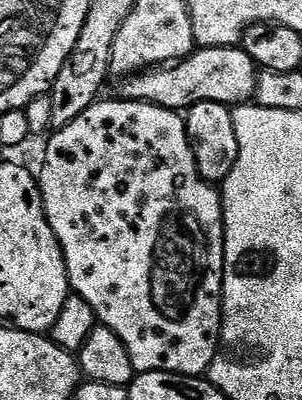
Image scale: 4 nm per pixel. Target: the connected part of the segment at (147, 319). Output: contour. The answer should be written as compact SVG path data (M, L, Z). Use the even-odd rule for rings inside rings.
M113 98L99 99L88 110L84 110L84 114L80 114L80 118L76 118L68 126L57 129L53 133L54 137L46 144L46 157L42 160L42 176L37 177L38 187L42 190L42 209L46 211L48 222L52 226L52 230L56 234L56 238L62 247L64 254L64 262L68 270L68 278L70 279L70 287L73 295L84 298L84 302L88 302L88 306L92 306L92 310L96 314L98 324L101 327L112 330L116 334L116 338L120 338L120 342L124 342L124 346L128 350L128 354L132 358L132 366L135 373L143 372L176 372L184 376L201 377L203 374L209 373L210 363L214 361L215 356L220 352L220 337L222 334L222 275L224 274L224 230L222 229L222 198L219 189L215 185L209 184L207 180L202 179L202 175L196 170L196 158L192 158L192 146L188 142L188 134L186 133L186 121L175 109L161 108L155 104L141 104L140 102L132 102L131 100L115 100Z

